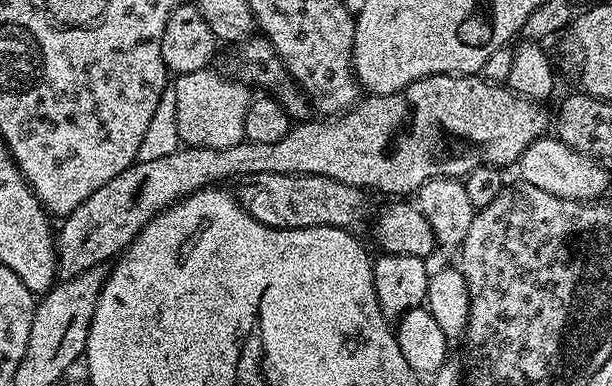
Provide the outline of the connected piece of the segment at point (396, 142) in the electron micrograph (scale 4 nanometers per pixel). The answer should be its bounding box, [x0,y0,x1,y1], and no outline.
[56,75,550,278]

